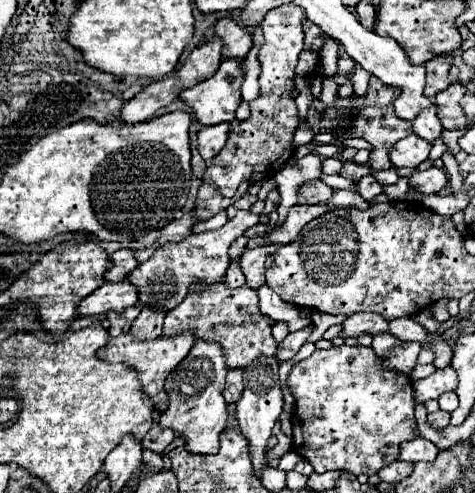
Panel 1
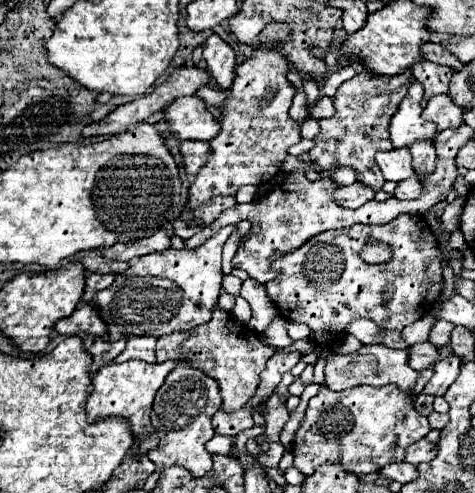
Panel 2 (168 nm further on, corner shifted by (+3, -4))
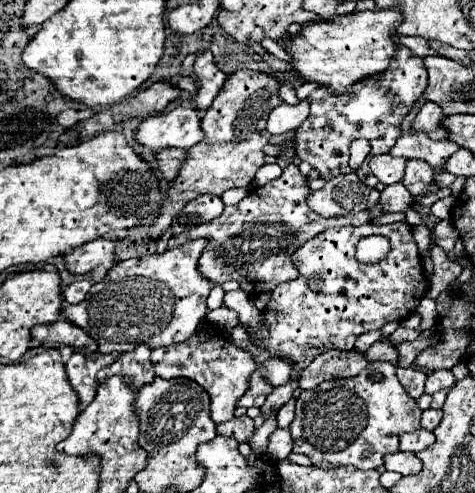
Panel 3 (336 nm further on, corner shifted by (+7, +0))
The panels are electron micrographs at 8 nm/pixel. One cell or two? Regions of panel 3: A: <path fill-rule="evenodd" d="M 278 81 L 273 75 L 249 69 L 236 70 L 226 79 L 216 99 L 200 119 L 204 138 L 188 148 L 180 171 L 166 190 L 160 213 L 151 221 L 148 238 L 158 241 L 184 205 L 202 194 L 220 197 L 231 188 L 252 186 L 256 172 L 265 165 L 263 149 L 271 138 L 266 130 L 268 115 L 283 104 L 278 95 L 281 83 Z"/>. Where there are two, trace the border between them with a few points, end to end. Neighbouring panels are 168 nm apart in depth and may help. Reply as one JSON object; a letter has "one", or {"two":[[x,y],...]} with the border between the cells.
{"A":"one"}

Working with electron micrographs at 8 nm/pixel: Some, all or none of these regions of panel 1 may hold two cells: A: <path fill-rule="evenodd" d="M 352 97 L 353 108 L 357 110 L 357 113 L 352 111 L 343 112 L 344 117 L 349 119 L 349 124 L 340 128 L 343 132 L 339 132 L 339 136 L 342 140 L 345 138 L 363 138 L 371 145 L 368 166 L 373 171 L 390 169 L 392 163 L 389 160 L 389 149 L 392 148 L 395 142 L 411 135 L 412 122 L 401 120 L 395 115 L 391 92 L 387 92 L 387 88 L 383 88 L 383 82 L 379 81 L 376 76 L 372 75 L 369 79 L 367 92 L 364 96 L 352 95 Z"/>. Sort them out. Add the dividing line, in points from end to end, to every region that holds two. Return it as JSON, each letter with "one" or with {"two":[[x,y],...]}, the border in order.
{"A":"one"}

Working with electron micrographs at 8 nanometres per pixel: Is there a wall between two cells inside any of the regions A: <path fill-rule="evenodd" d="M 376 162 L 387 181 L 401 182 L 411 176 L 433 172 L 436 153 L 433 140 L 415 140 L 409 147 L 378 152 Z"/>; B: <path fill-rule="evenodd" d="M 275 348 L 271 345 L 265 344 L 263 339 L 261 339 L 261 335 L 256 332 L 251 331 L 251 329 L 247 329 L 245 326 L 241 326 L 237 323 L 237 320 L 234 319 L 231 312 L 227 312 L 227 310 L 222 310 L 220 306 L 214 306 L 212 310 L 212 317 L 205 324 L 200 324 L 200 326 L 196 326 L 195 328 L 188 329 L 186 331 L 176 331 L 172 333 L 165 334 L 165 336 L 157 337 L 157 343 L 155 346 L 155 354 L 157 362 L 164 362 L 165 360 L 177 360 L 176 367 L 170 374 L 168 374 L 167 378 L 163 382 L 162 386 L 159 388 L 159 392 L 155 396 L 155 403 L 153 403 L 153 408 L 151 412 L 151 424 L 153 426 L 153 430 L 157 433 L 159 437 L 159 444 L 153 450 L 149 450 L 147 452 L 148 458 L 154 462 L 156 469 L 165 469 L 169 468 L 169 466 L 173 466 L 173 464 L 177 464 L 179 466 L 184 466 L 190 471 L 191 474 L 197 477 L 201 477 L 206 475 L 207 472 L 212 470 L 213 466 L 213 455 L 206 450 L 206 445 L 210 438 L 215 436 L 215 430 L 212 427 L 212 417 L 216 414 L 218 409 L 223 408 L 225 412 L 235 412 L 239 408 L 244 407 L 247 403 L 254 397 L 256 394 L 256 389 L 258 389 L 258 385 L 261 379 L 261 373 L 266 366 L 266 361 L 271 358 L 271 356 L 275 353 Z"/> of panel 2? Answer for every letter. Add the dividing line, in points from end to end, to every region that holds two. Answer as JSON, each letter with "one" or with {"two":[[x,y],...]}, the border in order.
{"A":{"two":[[409,147],[411,165],[416,174]]},"B":{"two":[[177,361],[186,360],[190,362],[207,373],[218,384],[221,406]]}}

